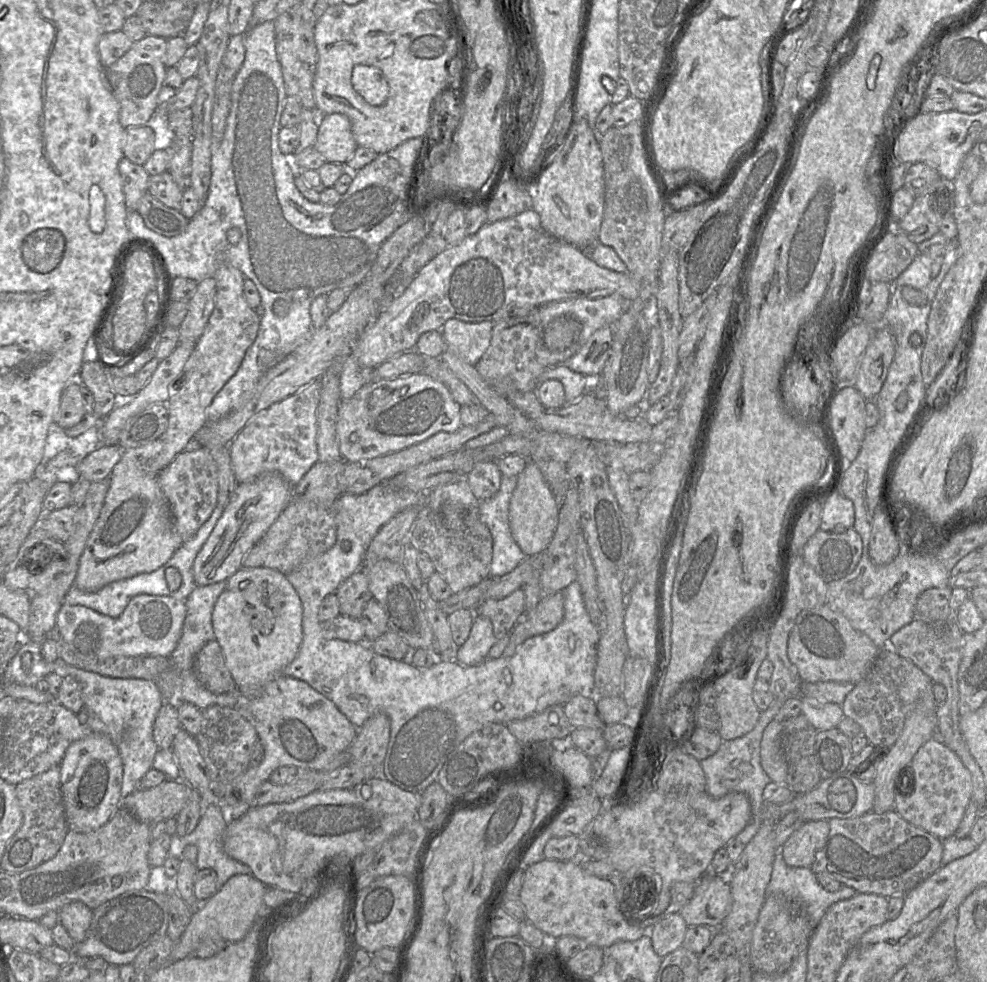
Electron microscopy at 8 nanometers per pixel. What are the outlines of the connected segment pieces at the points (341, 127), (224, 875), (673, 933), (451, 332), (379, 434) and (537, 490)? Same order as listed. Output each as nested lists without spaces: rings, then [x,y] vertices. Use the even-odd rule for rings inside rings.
[[[319,113],[319,122],[317,139],[313,147],[327,163],[346,164],[358,148],[350,120],[340,113]]]
[[[209,804],[202,812],[195,829],[188,835],[172,835],[175,847],[184,848],[194,845],[197,848],[195,866],[197,870],[213,869],[217,874],[216,890],[219,891],[226,881],[236,874],[251,875],[251,869],[228,856],[223,849],[223,838],[226,830],[223,810],[218,804]]]
[[[673,913],[653,925],[650,931],[654,952],[661,958],[682,946],[688,925],[679,913]]]
[[[448,319],[441,332],[446,346],[471,365],[476,365],[490,345],[493,322],[464,322]]]
[[[426,374],[375,379],[351,398],[339,402],[336,423],[339,452],[344,461],[356,462],[400,451],[439,432],[454,432],[462,426],[460,409],[447,387]]]
[[[527,461],[524,470],[517,476],[517,485],[510,500],[509,523],[513,539],[528,557],[544,552],[554,537],[558,525],[558,504],[541,470],[532,461]]]

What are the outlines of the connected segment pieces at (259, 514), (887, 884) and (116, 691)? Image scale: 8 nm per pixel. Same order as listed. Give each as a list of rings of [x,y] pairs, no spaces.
[[[268,472],[252,482],[239,483],[233,497],[193,563],[197,586],[227,581],[241,567],[249,550],[266,534],[292,500],[292,486],[278,472]]]
[[[896,811],[828,820],[830,830],[824,846],[816,853],[810,869],[814,874],[828,873],[857,893],[889,898],[907,893],[941,866],[942,840],[902,818]]]
[[[59,657],[54,664],[53,673],[62,678],[71,676],[80,684],[83,705],[87,711],[86,726],[90,732],[109,738],[119,751],[123,764],[120,807],[121,801],[138,788],[141,778],[151,768],[162,772],[167,780],[174,781],[179,777],[179,767],[171,749],[158,749],[153,739],[153,724],[163,699],[152,681],[102,676],[70,666]]]

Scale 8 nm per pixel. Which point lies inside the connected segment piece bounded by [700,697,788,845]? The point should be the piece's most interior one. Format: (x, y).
(736, 767)

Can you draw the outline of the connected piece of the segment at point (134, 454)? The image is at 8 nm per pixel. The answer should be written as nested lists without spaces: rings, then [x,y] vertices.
[[[160,438],[137,448],[122,449],[121,459],[108,478],[109,490],[100,516],[79,559],[74,585],[80,590],[96,592],[112,582],[151,573],[163,566],[181,546],[182,539],[175,530],[158,475],[146,472],[147,462],[161,449]]]

